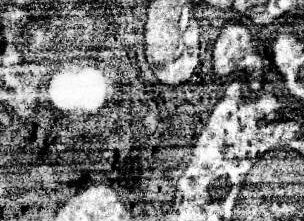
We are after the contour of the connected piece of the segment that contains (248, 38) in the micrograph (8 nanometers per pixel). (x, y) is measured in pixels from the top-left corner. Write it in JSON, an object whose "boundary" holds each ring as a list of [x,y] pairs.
{"boundary":[[[226,22],[212,52],[212,72],[220,78],[232,72],[246,70],[246,80],[252,90],[262,86],[266,58],[260,54],[250,30],[242,22]]]}

